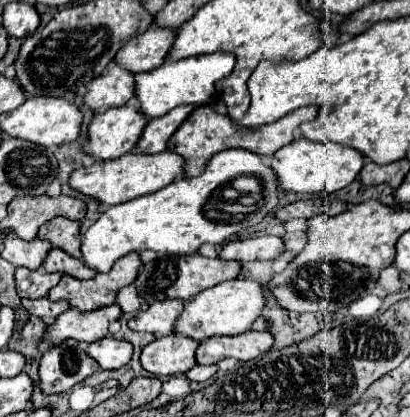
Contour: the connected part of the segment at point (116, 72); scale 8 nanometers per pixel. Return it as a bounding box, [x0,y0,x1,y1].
[84,61,134,111]

